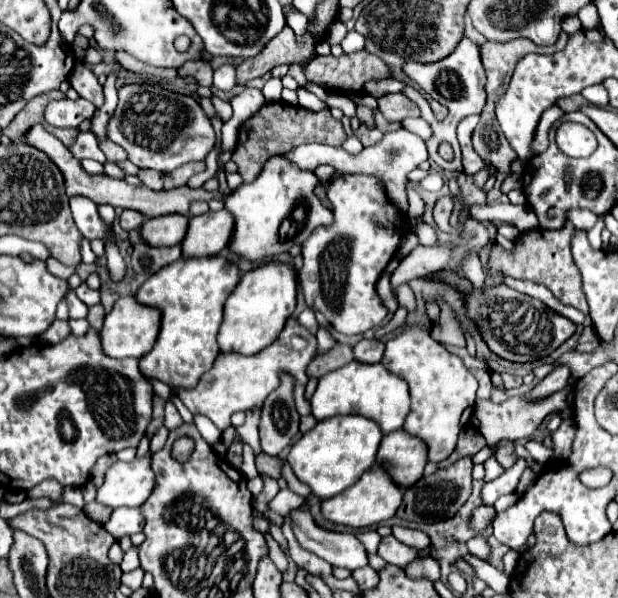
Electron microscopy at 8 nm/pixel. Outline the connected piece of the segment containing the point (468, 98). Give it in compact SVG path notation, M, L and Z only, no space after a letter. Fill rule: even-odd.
M462 38L458 42L458 46L454 48L454 52L448 58L442 58L438 62L430 62L430 64L420 64L420 62L406 62L404 64L404 74L408 78L412 78L426 94L430 94L436 100L442 100L442 104L448 108L448 116L442 122L436 122L436 118L432 116L432 110L420 110L420 116L432 126L432 136L426 140L426 148L428 148L428 156L430 160L434 160L438 166L442 166L448 172L464 172L462 166L462 152L460 152L460 144L456 138L456 126L460 124L460 120L464 120L470 114L480 114L486 102L486 92L484 92L484 66L480 62L480 48L468 40ZM440 142L450 142L454 148L454 160L446 162L438 156L438 144Z

